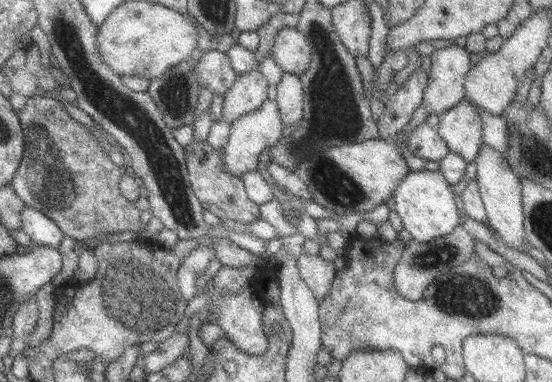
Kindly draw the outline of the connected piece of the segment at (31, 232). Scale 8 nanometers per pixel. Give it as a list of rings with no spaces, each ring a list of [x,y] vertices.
[[[26,206],[22,214],[22,230],[29,236],[31,246],[50,246],[59,249],[66,237],[52,218],[30,206]]]

